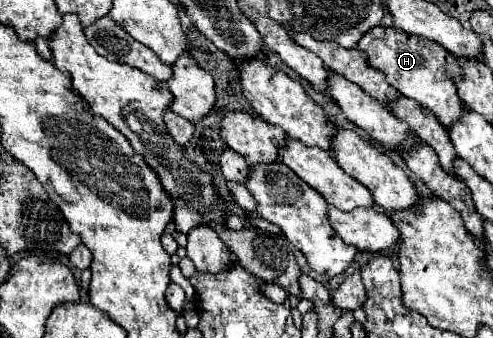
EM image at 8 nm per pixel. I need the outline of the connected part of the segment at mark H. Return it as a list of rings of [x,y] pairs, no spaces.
[[[373,27],[359,39],[357,47],[369,55],[369,63],[387,75],[389,85],[393,85],[401,95],[419,101],[425,109],[429,109],[441,125],[449,127],[463,113],[463,103],[457,97],[457,89],[453,77],[461,73],[457,59],[445,51],[435,41],[425,37],[409,35],[405,31],[397,31],[395,27]]]

